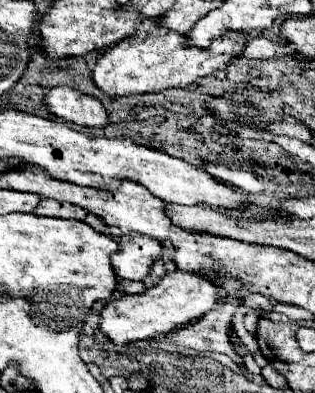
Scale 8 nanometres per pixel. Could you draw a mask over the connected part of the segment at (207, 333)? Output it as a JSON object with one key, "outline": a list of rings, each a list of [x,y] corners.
{"outline":[[[227,295],[217,309],[205,313],[193,325],[175,329],[165,339],[195,351],[215,351],[215,353],[229,355],[240,368],[245,368],[242,358],[229,343],[231,317],[239,307],[243,307],[243,299],[237,295]]]}

